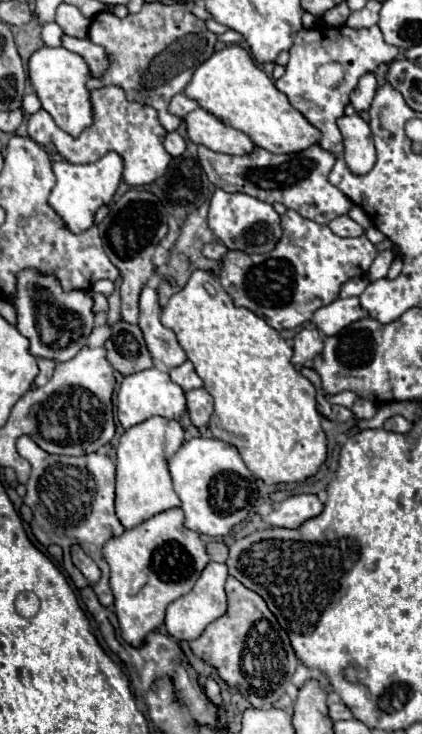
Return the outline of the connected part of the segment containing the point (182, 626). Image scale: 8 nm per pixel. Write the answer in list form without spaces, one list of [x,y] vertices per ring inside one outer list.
[[[208,562],[208,566],[202,570],[196,586],[192,592],[188,592],[186,596],[174,600],[168,610],[166,610],[166,630],[170,636],[174,636],[176,640],[196,640],[204,628],[208,624],[212,624],[216,618],[222,618],[226,614],[226,592],[224,592],[224,584],[226,584],[226,564],[218,564],[218,562]]]

